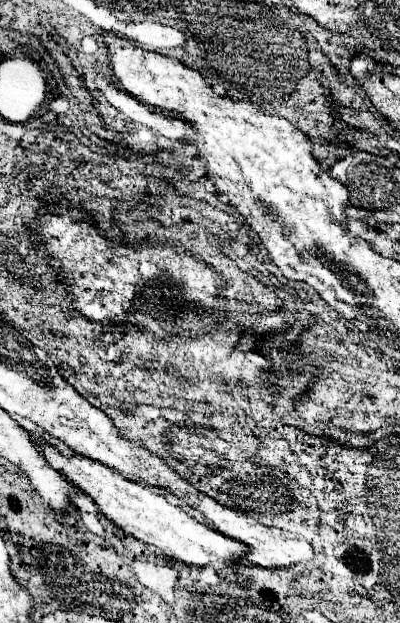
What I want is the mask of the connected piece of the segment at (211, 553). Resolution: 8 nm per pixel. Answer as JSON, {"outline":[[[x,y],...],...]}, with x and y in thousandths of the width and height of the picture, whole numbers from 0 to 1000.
{"outline":[[[105,719],[105,726],[115,729],[115,738],[125,742],[125,748],[135,748],[140,754],[155,754],[155,761],[165,761],[190,780],[210,787],[210,793],[230,796],[250,822],[265,831],[275,831],[285,841],[295,841],[310,854],[330,857],[335,864],[365,873],[390,876],[400,886],[410,886],[415,892],[435,899],[455,899],[465,905],[485,905],[505,912],[530,909],[550,921],[550,928],[565,928],[565,934],[585,934],[595,941],[630,937],[630,931],[605,921],[600,902],[610,902],[620,886],[620,880],[605,870],[570,864],[540,854],[535,848],[495,838],[490,831],[470,828],[460,815],[430,809],[415,796],[395,793],[375,780],[315,770],[305,761],[285,758],[280,751],[240,738],[205,735],[205,732],[170,735],[170,732],[155,732],[140,719]]]}

